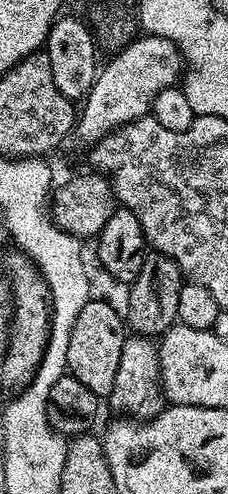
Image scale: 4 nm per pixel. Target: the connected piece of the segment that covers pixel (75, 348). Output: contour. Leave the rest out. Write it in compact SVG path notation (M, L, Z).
M98 297L88 299L85 309L77 313L77 321L73 321L73 333L69 333L67 371L96 395L107 397L117 376L124 338L125 319L120 308L118 311L113 304Z

